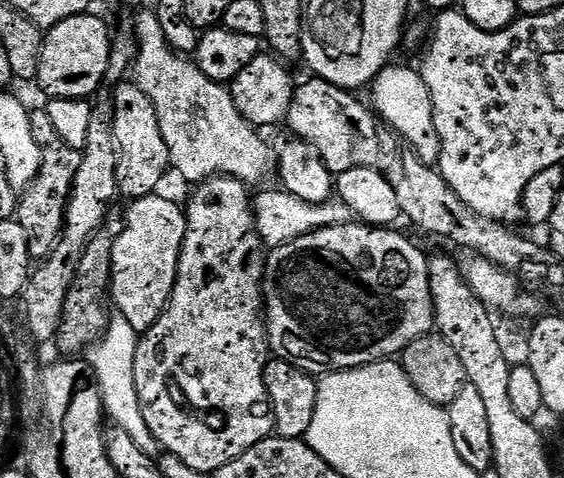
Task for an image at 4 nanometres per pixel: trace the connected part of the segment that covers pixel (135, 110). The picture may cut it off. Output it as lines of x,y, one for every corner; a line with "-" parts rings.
135,82
115,85
110,111
114,121
114,139
118,149
118,160
122,165
116,170
116,187
121,197
128,196
129,201
151,196
170,172
168,147
160,133
158,118
150,98
142,94

